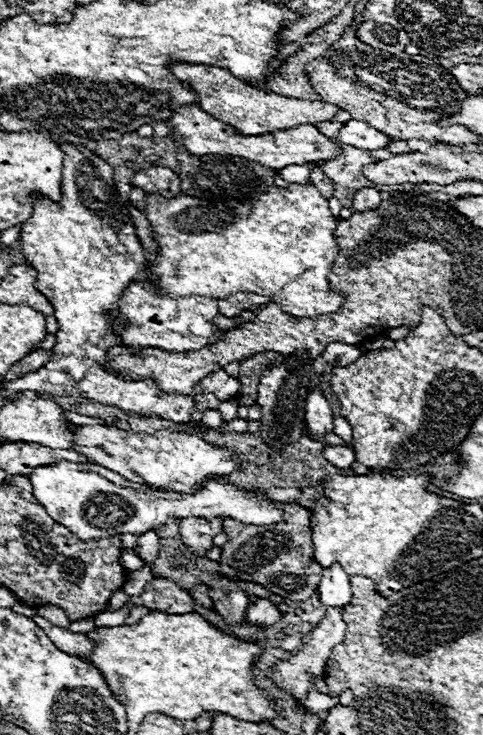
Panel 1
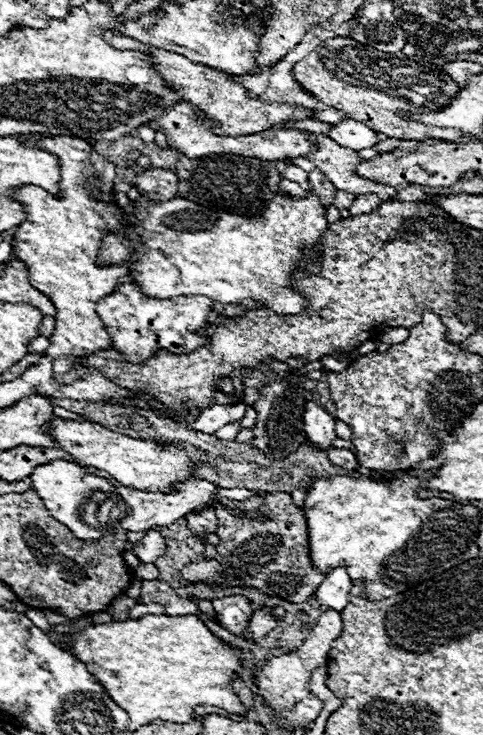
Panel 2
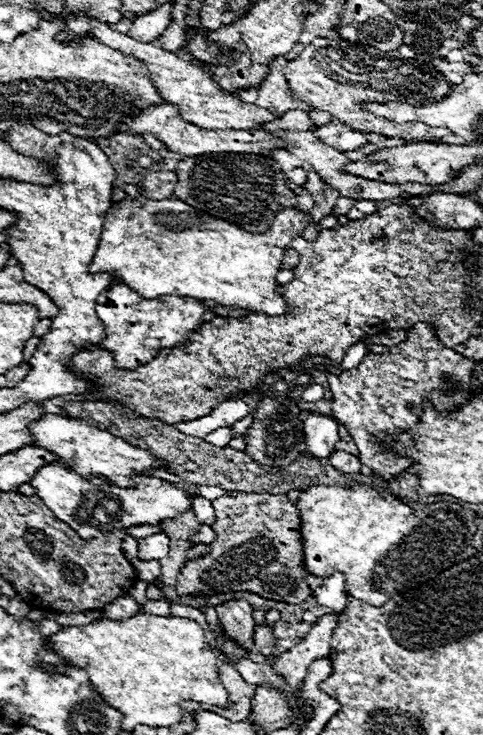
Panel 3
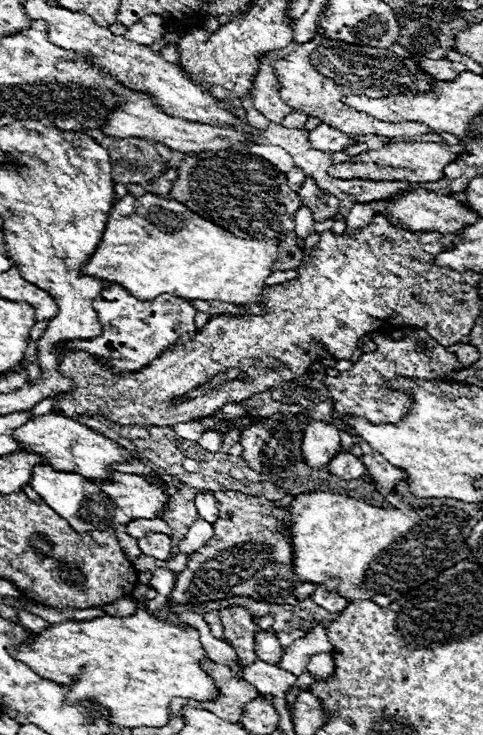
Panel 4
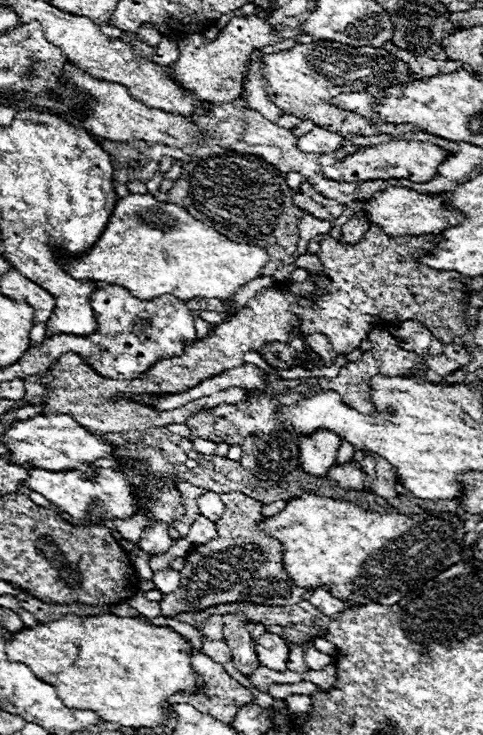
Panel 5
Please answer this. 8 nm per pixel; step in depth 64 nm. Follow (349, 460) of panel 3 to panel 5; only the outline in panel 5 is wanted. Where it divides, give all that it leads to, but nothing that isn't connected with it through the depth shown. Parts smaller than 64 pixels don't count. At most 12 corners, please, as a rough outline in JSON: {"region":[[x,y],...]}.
{"region":[[354,460],[334,464],[328,476],[342,488],[362,490],[366,474]]}

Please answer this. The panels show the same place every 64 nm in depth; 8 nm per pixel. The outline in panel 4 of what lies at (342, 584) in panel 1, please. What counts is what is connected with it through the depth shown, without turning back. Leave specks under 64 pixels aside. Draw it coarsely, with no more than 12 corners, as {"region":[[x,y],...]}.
{"region":[[340,580],[320,584],[310,598],[332,614],[342,612],[348,600],[338,594]]}

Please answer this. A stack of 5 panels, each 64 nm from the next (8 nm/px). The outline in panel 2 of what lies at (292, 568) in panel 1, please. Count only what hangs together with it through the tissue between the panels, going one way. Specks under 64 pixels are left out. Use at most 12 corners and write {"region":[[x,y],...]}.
{"region":[[286,494],[218,506],[218,556],[184,582],[254,586],[306,602],[324,574],[304,510]]}

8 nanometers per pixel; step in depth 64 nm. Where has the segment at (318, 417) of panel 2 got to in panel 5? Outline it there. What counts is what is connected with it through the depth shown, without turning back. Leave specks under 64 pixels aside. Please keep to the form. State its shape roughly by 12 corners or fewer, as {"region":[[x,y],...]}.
{"region":[[316,430],[300,440],[300,466],[324,476],[336,462],[340,438]]}

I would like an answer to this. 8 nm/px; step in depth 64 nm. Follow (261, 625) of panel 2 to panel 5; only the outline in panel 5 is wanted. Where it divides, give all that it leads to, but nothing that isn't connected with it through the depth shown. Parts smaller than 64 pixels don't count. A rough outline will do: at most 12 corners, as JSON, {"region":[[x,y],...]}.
{"region":[[264,632],[256,640],[260,664],[286,670],[288,644]]}

